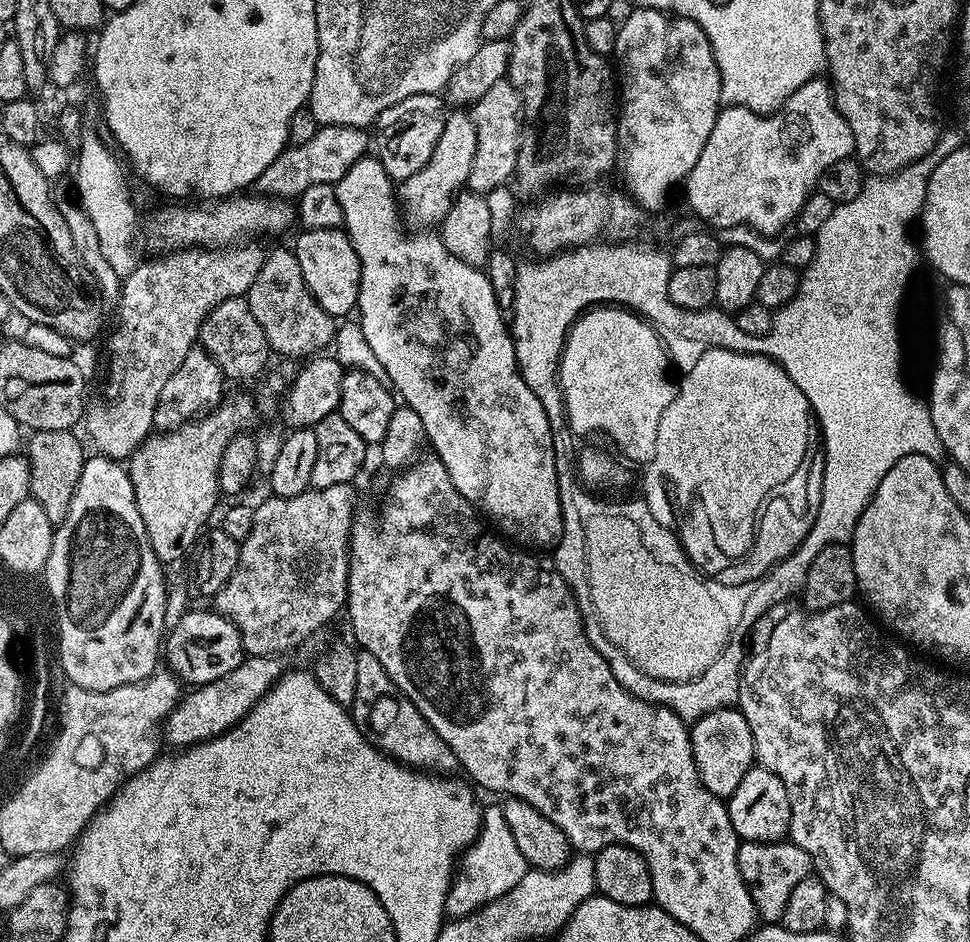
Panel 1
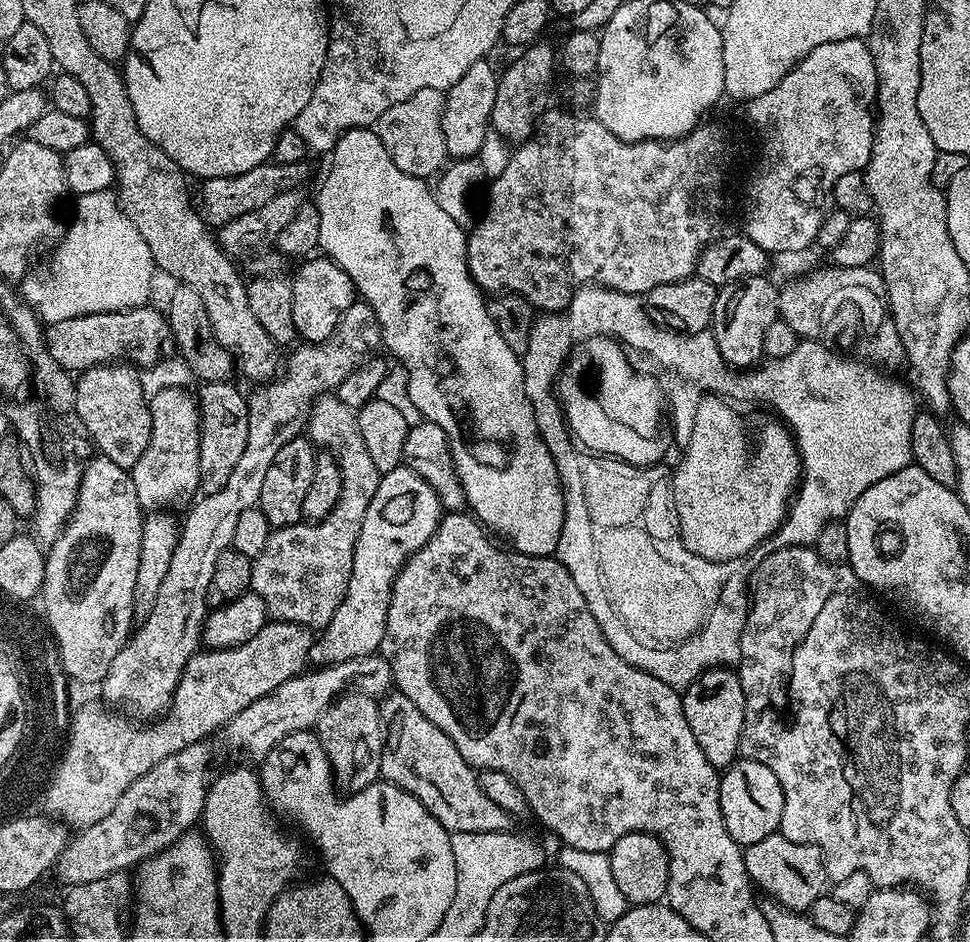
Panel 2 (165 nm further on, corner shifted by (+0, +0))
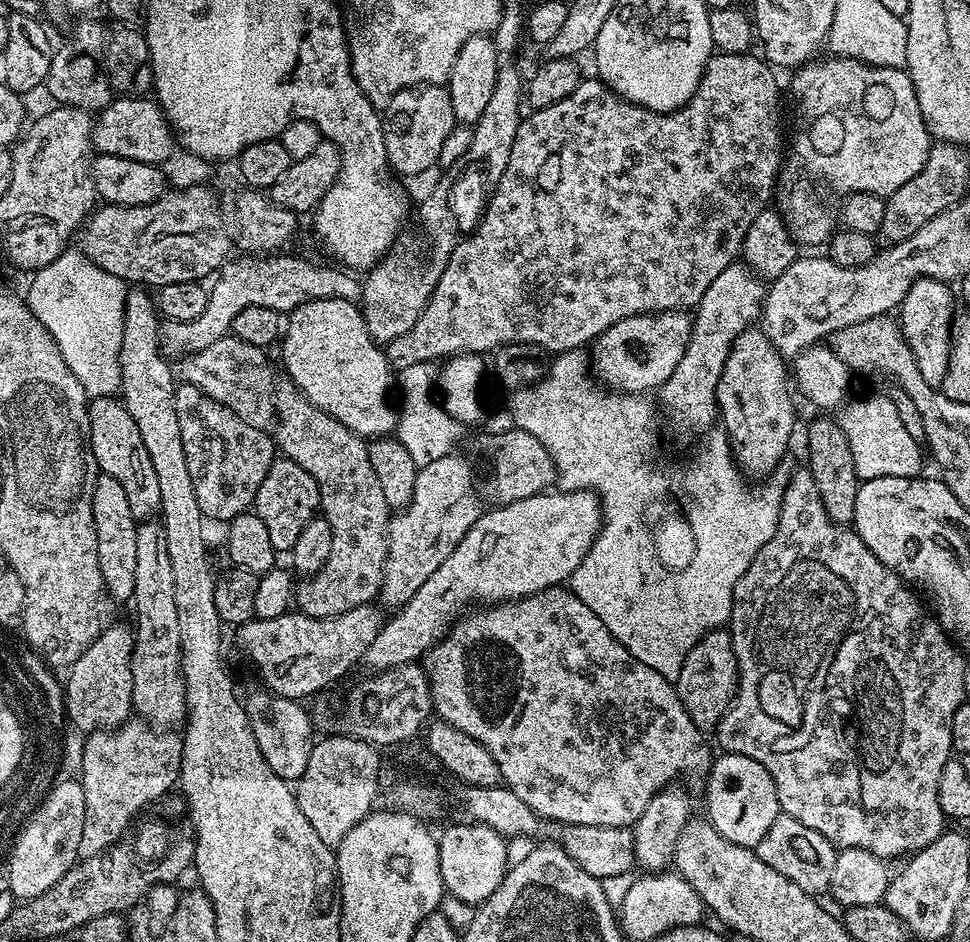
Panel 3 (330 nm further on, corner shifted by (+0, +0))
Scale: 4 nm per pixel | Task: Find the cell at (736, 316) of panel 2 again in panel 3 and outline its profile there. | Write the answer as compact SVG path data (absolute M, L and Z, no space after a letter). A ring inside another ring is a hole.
M746 330L738 334L726 358L726 366L722 366L716 407L719 423L728 435L732 458L745 477L752 478L759 472L771 473L779 465L776 463L787 450L796 428L796 404L792 396L789 365L768 341L765 332Z

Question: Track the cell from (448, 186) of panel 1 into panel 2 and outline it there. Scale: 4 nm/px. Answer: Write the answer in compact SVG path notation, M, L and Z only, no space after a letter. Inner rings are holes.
M485 58L474 62L474 66L470 66L470 70L466 70L466 74L462 74L462 78L458 78L458 82L454 82L454 86L446 89L444 113L442 114L442 134L446 142L448 156L452 160L465 160L467 156L480 154L488 132L490 136L490 117L494 110L494 94L498 94L498 82L500 81L497 69L492 69L490 61L491 59Z

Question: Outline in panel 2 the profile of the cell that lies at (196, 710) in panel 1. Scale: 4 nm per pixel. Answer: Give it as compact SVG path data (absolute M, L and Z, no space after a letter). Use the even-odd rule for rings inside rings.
M401 466L381 475L378 490L374 490L374 498L370 498L370 507L366 509L366 518L362 518L362 530L358 530L358 542L354 546L354 566L350 574L350 582L346 586L346 594L334 610L334 618L319 633L318 639L312 645L311 659L317 665L327 666L346 662L350 658L362 658L379 653L380 643L386 634L386 618L392 597L392 587L402 566L412 555L434 534L440 524L442 509L438 494L424 479L407 466Z

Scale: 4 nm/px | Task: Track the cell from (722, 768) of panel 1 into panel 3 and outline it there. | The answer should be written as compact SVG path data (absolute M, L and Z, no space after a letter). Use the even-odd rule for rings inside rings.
M714 628L707 632L692 647L690 654L686 654L686 662L682 662L682 670L674 683L688 718L692 719L701 730L715 729L736 696L738 673L732 649L731 631Z

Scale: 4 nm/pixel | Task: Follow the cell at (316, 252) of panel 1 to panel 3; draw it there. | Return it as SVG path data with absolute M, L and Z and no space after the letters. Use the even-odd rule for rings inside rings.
M318 298L298 306L293 312L287 313L279 348L284 355L284 368L293 380L289 381L296 391L318 406L318 410L338 418L342 426L361 438L379 438L395 433L398 408L394 403L394 369L387 351L366 330L361 309L353 301Z

